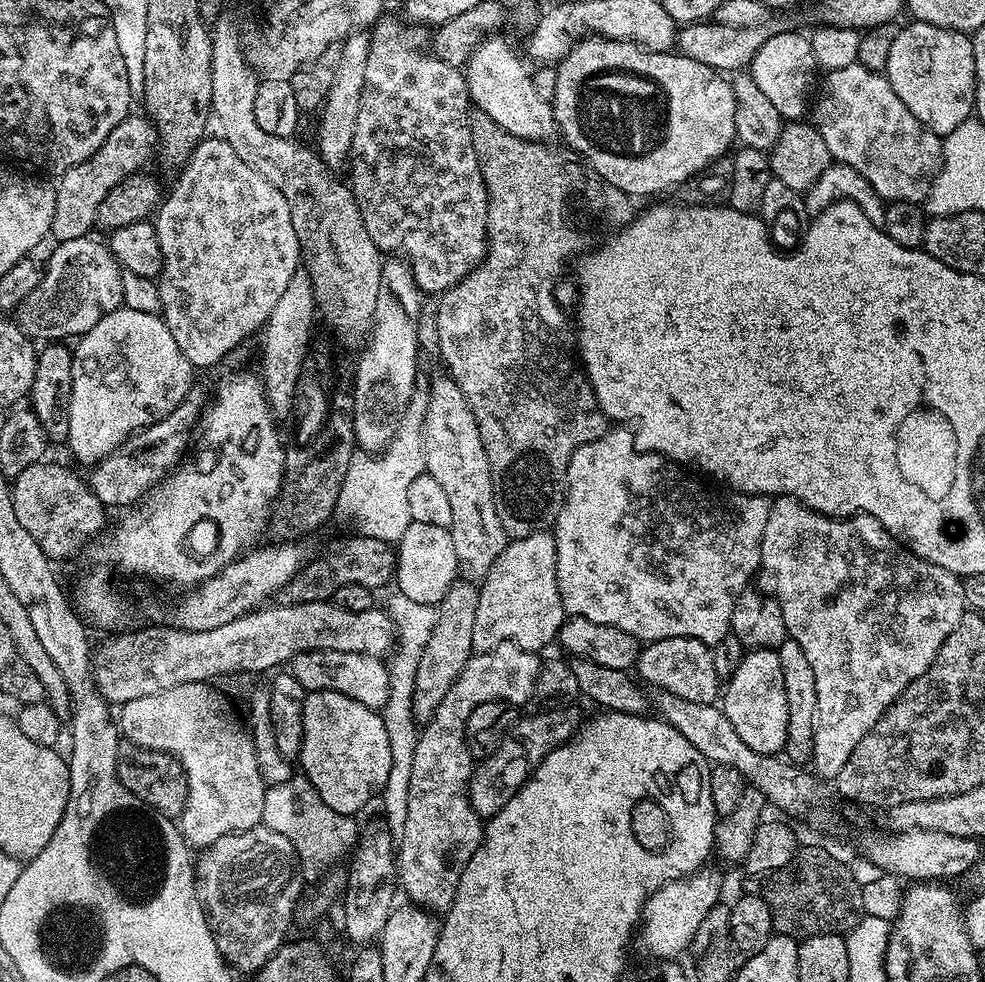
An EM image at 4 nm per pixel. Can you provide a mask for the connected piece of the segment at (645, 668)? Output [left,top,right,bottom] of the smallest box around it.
[634,638,722,704]

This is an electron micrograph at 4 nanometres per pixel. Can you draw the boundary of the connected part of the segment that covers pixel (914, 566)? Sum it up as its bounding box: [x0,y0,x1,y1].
[758,496,966,781]

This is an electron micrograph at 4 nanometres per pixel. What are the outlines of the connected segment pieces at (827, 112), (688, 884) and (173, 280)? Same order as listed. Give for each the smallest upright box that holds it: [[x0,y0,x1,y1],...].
[[810,63,944,205],[638,866,724,961],[154,138,302,369]]

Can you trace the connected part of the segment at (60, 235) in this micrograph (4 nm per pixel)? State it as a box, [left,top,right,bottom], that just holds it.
[50,114,158,241]

